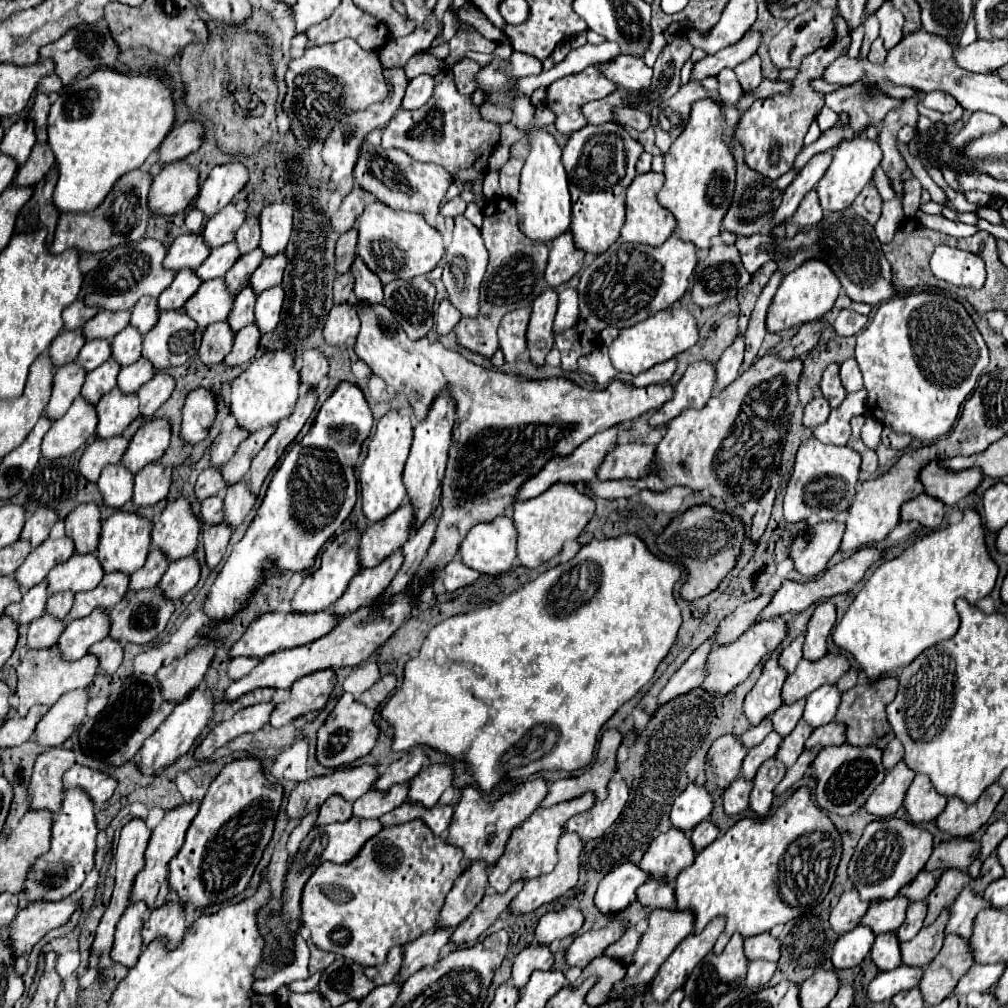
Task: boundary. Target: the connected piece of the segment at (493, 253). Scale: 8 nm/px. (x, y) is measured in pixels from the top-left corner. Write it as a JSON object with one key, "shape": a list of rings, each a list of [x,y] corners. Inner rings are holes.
{"shape":[[[509,199],[489,201],[483,207],[481,235],[483,235],[485,249],[489,253],[487,273],[481,283],[481,311],[475,319],[463,317],[457,323],[455,331],[457,331],[457,341],[463,347],[467,347],[475,353],[481,353],[485,357],[491,357],[495,353],[495,349],[499,347],[497,327],[499,327],[499,321],[503,319],[503,315],[507,311],[531,305],[541,295],[541,291],[545,291],[543,273],[545,273],[547,255],[549,255],[549,245],[533,243],[519,231],[517,211],[515,211],[513,201],[509,201]]]}

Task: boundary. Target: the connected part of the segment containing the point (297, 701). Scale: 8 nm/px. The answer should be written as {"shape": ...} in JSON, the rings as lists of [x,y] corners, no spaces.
{"shape":[[[333,669],[317,671],[313,675],[297,679],[297,683],[293,683],[293,687],[289,689],[289,697],[275,705],[269,717],[269,725],[283,727],[309,711],[323,709],[333,691],[335,681],[337,679]]]}

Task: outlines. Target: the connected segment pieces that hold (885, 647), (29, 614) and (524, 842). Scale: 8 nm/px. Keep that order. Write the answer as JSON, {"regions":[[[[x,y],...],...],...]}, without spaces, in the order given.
{"regions":[[[[967,507],[963,513],[965,517],[959,523],[927,533],[923,539],[917,539],[913,545],[909,545],[899,557],[879,565],[843,615],[841,623],[835,627],[835,645],[853,653],[869,681],[877,681],[887,671],[909,665],[927,647],[953,637],[959,629],[955,599],[965,597],[971,605],[975,605],[995,587],[999,567],[987,551],[981,515],[973,507]]],[[[39,583],[35,587],[31,587],[23,599],[19,603],[11,603],[5,609],[5,615],[13,615],[13,619],[23,625],[23,623],[31,623],[33,619],[41,617],[45,613],[45,603],[47,603],[47,583]]],[[[585,793],[581,799],[573,799],[573,801],[565,801],[565,803],[547,807],[547,809],[533,811],[533,815],[529,815],[529,819],[519,829],[513,831],[503,857],[489,871],[489,885],[497,893],[503,893],[505,889],[509,889],[511,883],[515,883],[519,879],[535,879],[539,875],[551,873],[555,863],[557,863],[557,841],[563,833],[563,825],[567,823],[569,817],[583,813],[591,807],[593,807],[593,795]]]]}

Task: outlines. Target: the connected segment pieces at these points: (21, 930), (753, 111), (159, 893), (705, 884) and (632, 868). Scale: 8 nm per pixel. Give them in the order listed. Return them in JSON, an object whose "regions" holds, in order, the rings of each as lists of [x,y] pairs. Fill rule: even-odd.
{"regions":[[[[65,897],[55,903],[35,901],[27,909],[19,911],[13,925],[7,929],[9,947],[15,957],[13,969],[17,971],[17,975],[23,975],[27,971],[27,955],[31,947],[51,929],[65,925],[77,907],[79,907],[77,899]]],[[[847,35],[827,49],[817,49],[813,55],[803,59],[797,77],[791,81],[791,93],[777,93],[767,99],[757,99],[745,113],[741,113],[737,127],[733,129],[733,135],[727,139],[727,143],[731,149],[733,149],[733,139],[737,139],[743,145],[747,167],[769,179],[777,179],[793,167],[797,153],[803,149],[803,137],[807,135],[809,125],[815,121],[821,107],[825,105],[823,93],[817,93],[811,87],[811,81],[821,79],[825,67],[829,67],[833,59],[847,53],[849,45],[851,45],[851,37]]],[[[189,803],[189,805],[181,805],[173,811],[167,811],[163,821],[151,831],[151,839],[145,851],[145,867],[137,873],[135,881],[133,881],[133,889],[131,889],[131,897],[129,903],[139,903],[145,901],[149,909],[157,909],[161,905],[167,903],[167,873],[169,873],[169,859],[173,859],[173,855],[177,855],[177,851],[181,849],[181,843],[185,841],[185,831],[189,827],[189,823],[193,821],[193,817],[197,815],[199,805],[197,803]]],[[[799,787],[777,811],[769,817],[739,819],[727,833],[719,835],[711,845],[707,845],[703,851],[697,853],[693,865],[685,867],[681,875],[675,879],[675,897],[677,897],[677,909],[693,909],[695,913],[695,931],[703,931],[705,925],[713,917],[727,917],[727,925],[723,929],[723,935],[719,935],[715,943],[715,953],[721,953],[725,945],[729,943],[731,935],[737,931],[743,937],[759,935],[765,931],[771,931],[775,925],[783,925],[795,917],[801,915],[801,911],[793,911],[786,903],[781,903],[778,895],[779,864],[786,853],[785,847],[793,843],[793,839],[801,839],[801,835],[809,835],[809,831],[833,831],[833,821],[823,813],[813,801],[811,801],[811,789]]],[[[627,861],[615,867],[611,873],[603,877],[599,883],[595,905],[601,913],[611,915],[617,911],[623,911],[637,899],[637,887],[643,885],[649,879],[649,873],[645,873],[637,863]]]]}

